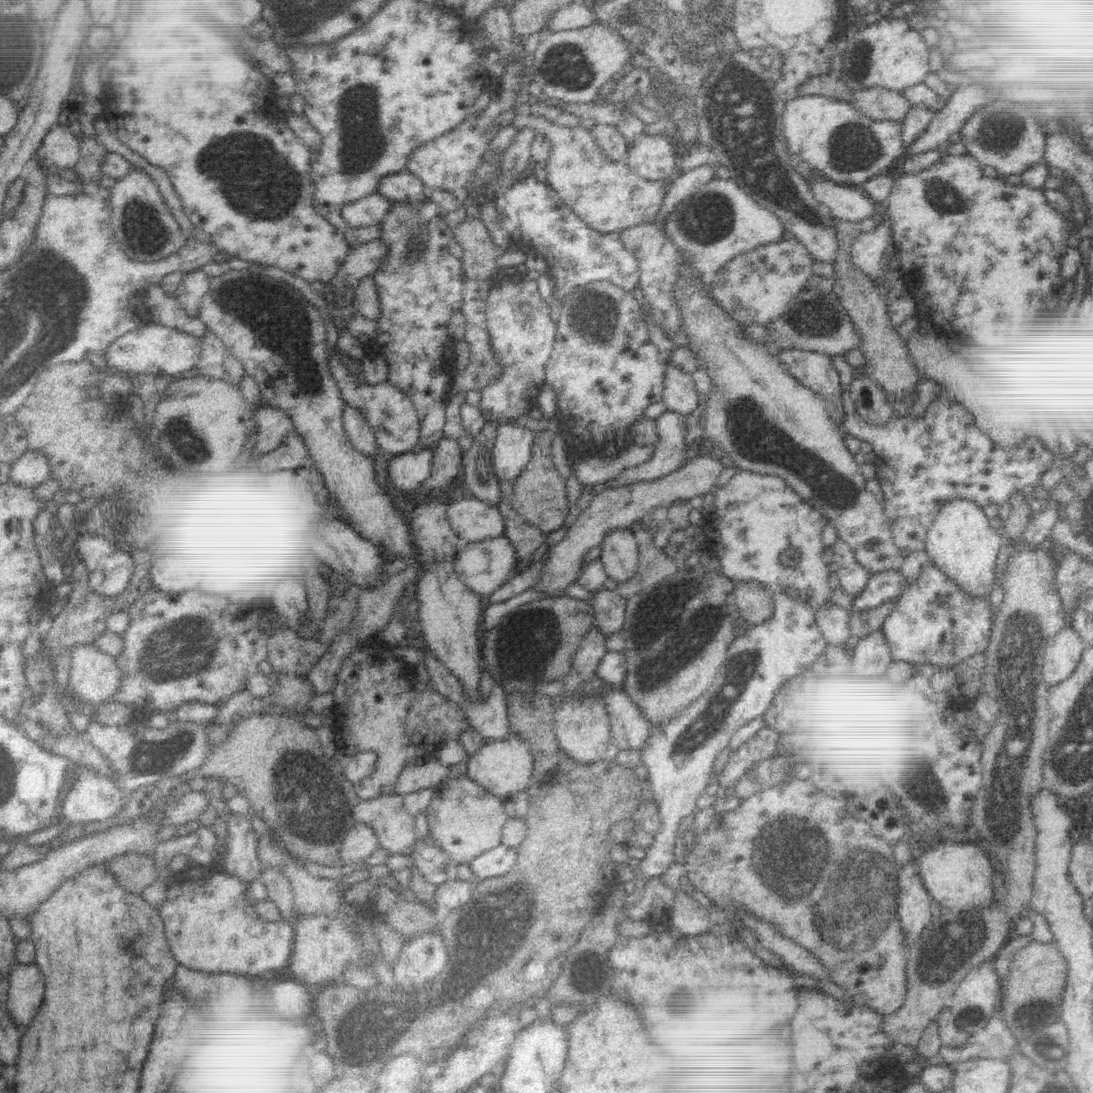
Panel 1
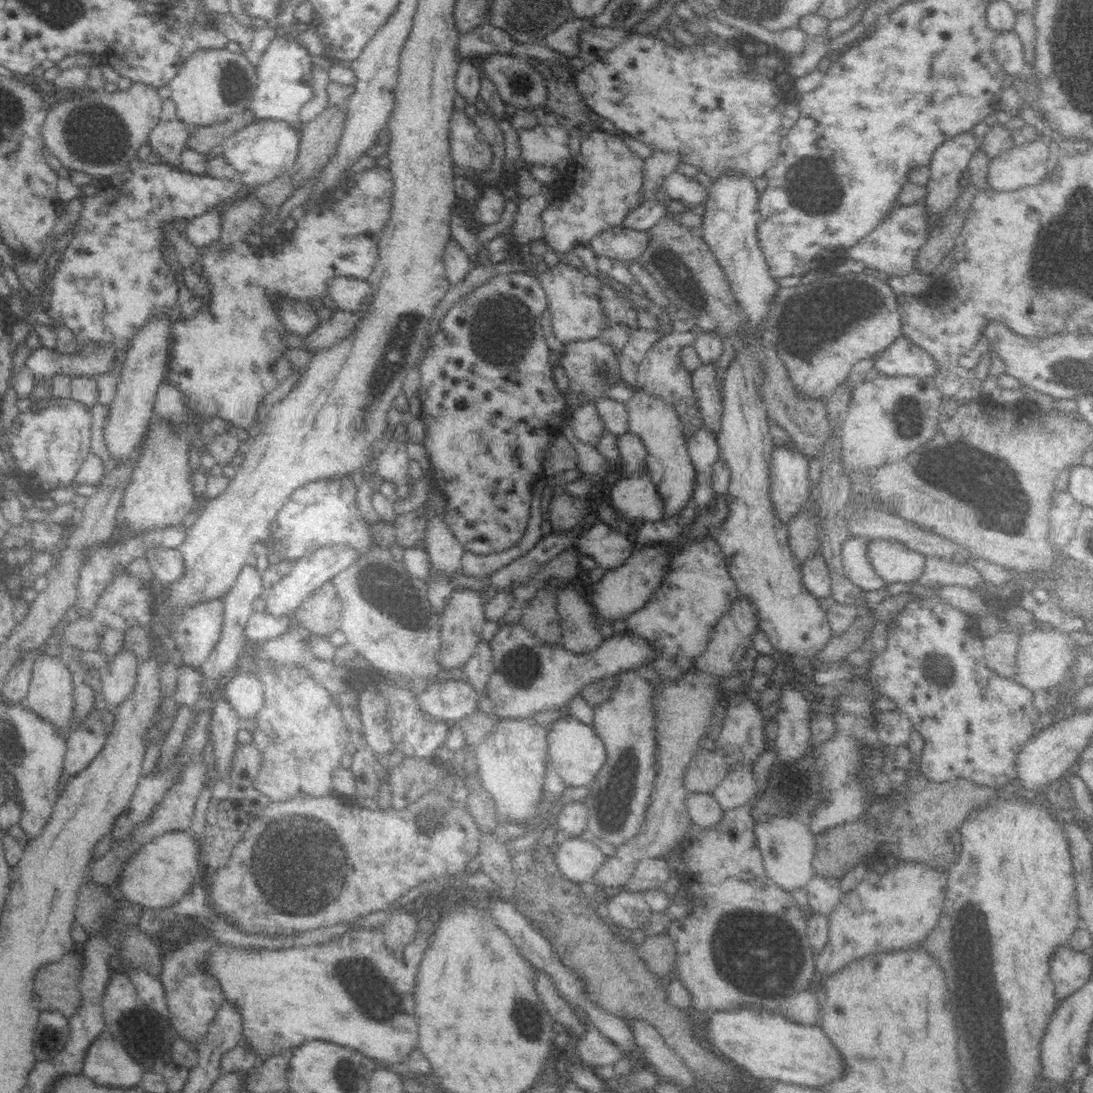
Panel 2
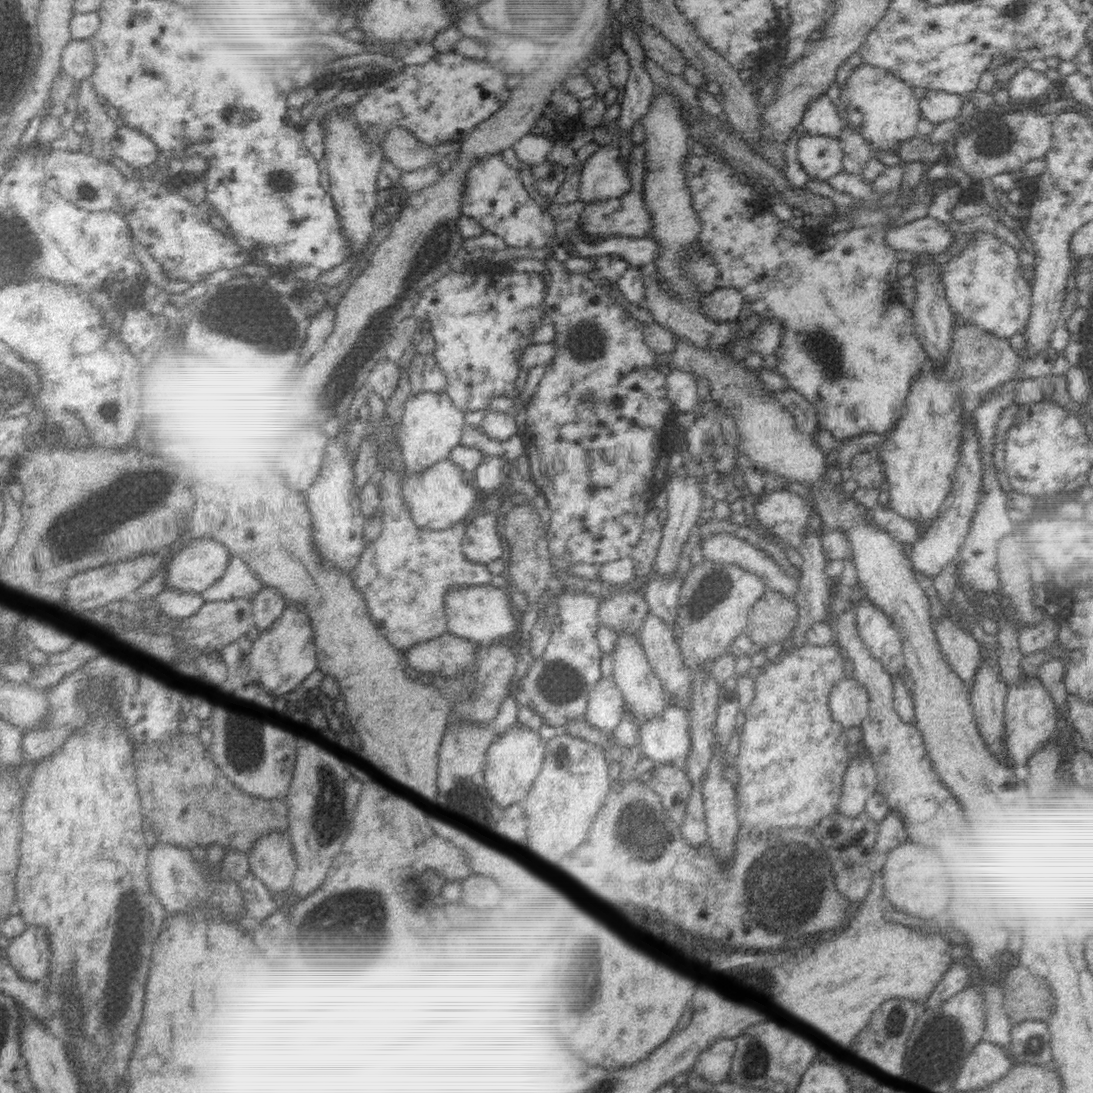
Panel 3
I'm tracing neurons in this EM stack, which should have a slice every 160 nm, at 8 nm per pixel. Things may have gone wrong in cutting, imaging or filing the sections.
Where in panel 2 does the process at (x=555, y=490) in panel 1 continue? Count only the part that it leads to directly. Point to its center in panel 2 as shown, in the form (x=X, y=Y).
(x=564, y=513)

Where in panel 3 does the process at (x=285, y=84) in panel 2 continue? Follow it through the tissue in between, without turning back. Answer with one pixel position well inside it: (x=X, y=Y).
(x=821, y=119)

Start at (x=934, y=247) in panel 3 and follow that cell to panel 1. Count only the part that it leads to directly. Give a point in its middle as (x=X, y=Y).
(x=850, y=204)

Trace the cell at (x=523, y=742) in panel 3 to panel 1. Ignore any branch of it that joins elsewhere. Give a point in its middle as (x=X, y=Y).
(x=505, y=768)

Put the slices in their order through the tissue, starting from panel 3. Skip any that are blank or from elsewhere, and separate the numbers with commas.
3, 2, 1

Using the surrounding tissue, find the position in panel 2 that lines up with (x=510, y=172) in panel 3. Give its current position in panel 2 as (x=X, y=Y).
(x=580, y=169)

